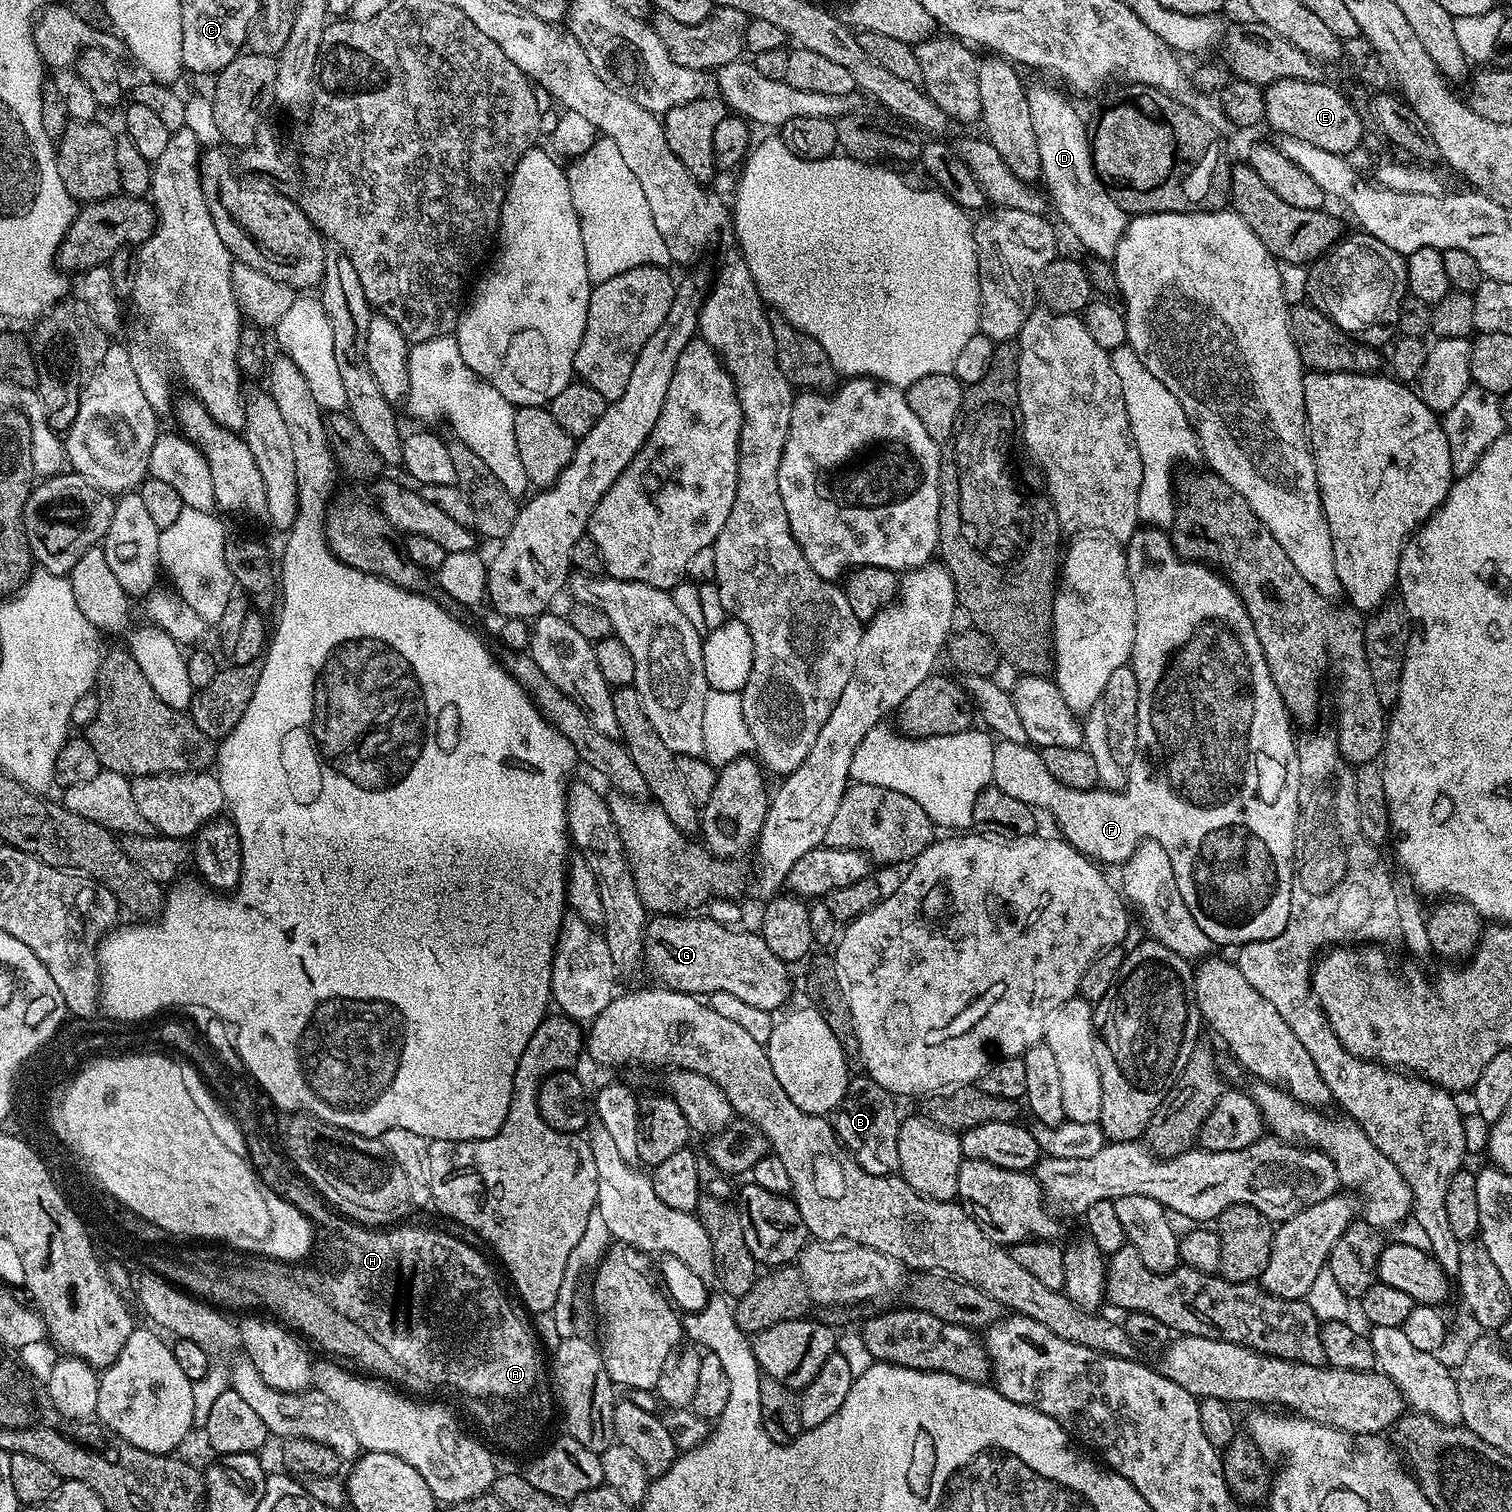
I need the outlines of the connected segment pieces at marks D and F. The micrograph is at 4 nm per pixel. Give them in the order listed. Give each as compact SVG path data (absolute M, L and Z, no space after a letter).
M1044 84L1031 85L1028 88L1028 101L1030 102L1030 119L1034 125L1034 138L1038 138L1038 158L1042 162L1042 184L1046 189L1047 199L1051 207L1056 207L1058 215L1064 219L1064 224L1076 235L1076 240L1088 252L1096 256L1112 258L1116 252L1119 240L1123 236L1126 225L1126 213L1120 209L1118 202L1110 198L1105 190L1104 183L1096 176L1092 165L1092 145L1090 143L1090 128L1084 125L1080 112L1066 100L1060 93Z
M1003 739L994 750L992 779L995 787L1018 798L1018 802L1031 804L1041 813L1049 812L1060 827L1059 835L1093 862L1104 866L1123 866L1143 840L1152 840L1152 832L1148 832L1146 824L1154 824L1154 818L1158 818L1156 786L1128 786L1123 791L1105 791L1100 786L1090 790L1074 790L1058 782L1058 778L1046 770L1046 762L1042 762L1040 752L1031 743L1019 744Z

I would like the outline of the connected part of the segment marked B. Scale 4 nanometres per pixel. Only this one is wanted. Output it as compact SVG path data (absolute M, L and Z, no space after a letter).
M856 1074L846 1086L845 1096L834 1111L836 1137L846 1151L866 1170L875 1176L894 1176L900 1171L898 1162L898 1130L902 1113L896 1109L897 1097L887 1092L867 1074Z

